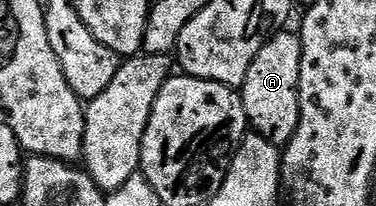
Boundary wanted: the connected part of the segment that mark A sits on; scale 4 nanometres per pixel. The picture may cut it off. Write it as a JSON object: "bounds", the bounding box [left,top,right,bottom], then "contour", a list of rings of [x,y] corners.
{"bounds":[241,30,303,146],"contour":[[[280,30],[261,46],[241,89],[243,105],[250,131],[276,146],[286,146],[297,134],[297,122],[301,118],[299,79],[301,78],[301,54],[303,47],[298,35],[291,30]]]}

